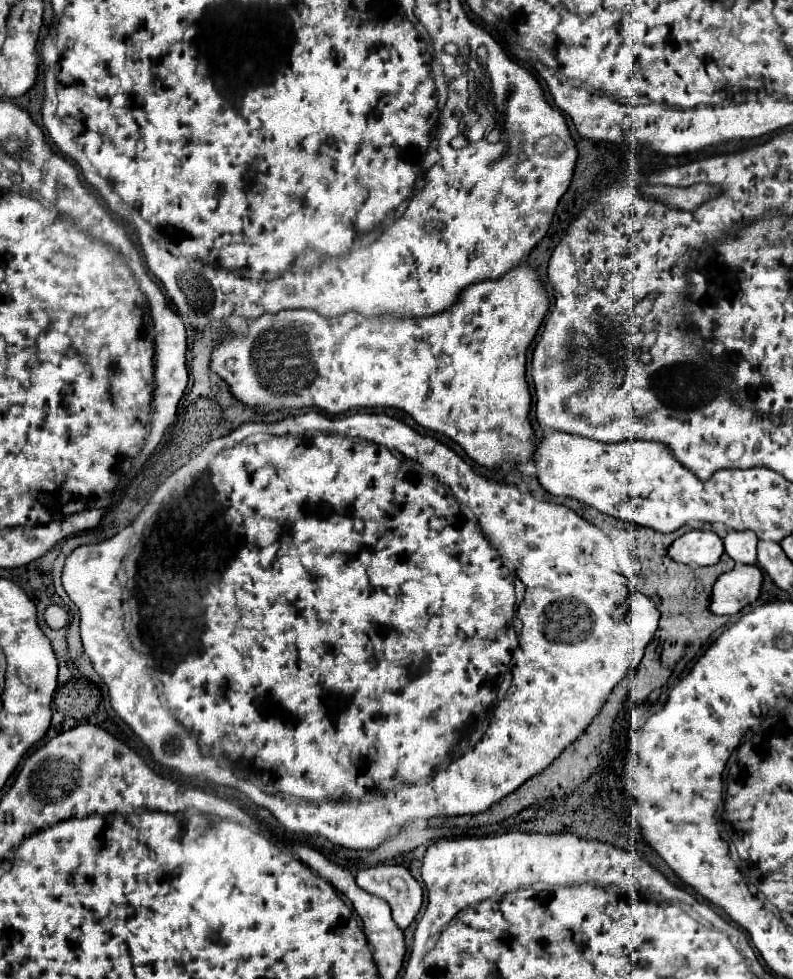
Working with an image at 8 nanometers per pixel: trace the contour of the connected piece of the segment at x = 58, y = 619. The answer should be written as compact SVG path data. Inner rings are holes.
M48 606L44 612L44 618L46 618L46 624L54 630L64 628L68 624L68 612L62 606Z

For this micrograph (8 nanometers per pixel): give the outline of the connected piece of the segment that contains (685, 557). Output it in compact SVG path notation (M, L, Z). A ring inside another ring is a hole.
M692 530L682 534L668 550L672 560L690 566L712 566L720 560L722 552L722 540L714 532L706 530Z

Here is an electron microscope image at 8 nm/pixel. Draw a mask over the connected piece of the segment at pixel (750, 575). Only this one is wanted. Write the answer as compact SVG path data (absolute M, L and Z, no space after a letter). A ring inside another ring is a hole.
M738 564L734 570L724 572L710 596L710 612L718 616L732 616L740 612L744 606L752 604L762 586L762 574L756 566Z

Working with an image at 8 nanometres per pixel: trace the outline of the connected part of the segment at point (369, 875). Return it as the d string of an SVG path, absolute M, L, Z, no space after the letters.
M380 864L360 870L356 882L372 896L386 900L398 928L406 930L422 906L422 888L412 874L398 864Z

